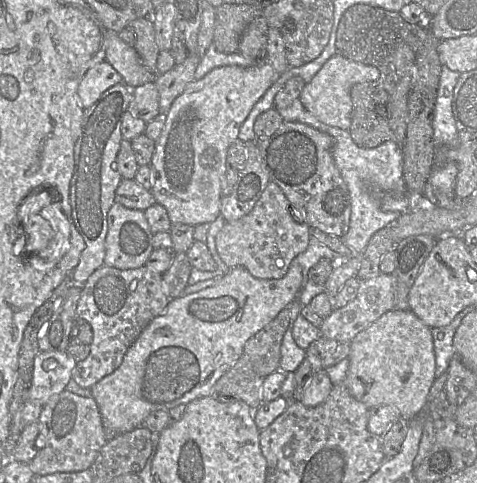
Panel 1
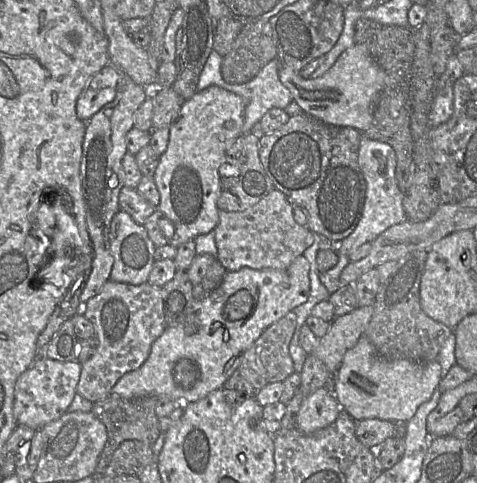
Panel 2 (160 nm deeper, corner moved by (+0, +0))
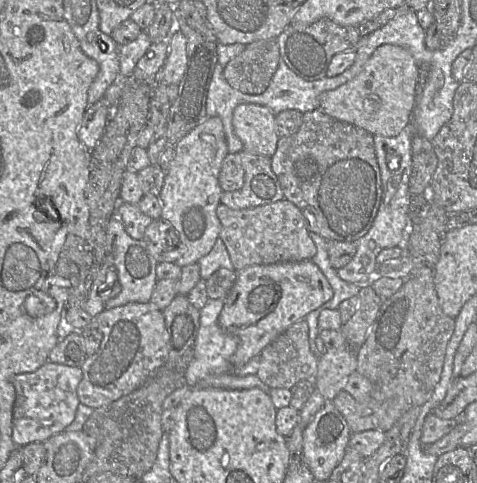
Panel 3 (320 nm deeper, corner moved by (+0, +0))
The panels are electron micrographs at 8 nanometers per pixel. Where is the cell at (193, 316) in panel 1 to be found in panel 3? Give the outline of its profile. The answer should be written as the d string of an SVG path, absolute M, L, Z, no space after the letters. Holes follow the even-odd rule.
M311 260L252 265L237 271L236 281L218 318L219 325L239 340L230 363L242 367L259 356L281 333L331 300L333 294L327 278Z

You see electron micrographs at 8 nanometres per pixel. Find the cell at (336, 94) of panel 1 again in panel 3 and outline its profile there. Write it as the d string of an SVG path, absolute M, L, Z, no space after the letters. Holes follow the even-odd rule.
M393 44L379 46L355 78L319 97L319 108L326 114L372 135L394 137L411 121L416 103L419 67L411 53Z

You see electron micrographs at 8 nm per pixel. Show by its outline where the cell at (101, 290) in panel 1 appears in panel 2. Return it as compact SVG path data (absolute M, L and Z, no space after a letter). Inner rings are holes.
M108 280L97 295L83 304L81 313L94 325L98 346L95 353L81 363L77 392L94 403L107 398L124 374L146 361L153 342L164 332L162 287L148 282L131 285Z

